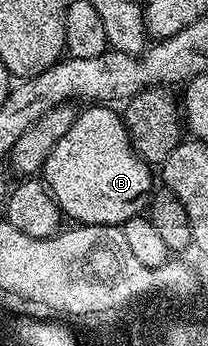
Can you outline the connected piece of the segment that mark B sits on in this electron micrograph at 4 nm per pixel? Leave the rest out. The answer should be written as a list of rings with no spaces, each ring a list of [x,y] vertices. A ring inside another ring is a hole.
[[[92,103],[81,108],[76,114],[74,127],[58,139],[54,151],[50,151],[50,159],[46,159],[42,170],[42,181],[52,192],[56,205],[60,208],[69,222],[81,225],[118,225],[132,217],[141,216],[147,210],[148,203],[152,199],[154,184],[152,185],[152,173],[147,161],[143,161],[136,148],[132,146],[132,140],[128,134],[128,128],[124,125],[123,116],[116,113],[115,108],[104,103]]]

